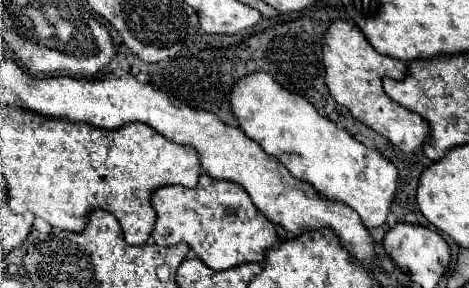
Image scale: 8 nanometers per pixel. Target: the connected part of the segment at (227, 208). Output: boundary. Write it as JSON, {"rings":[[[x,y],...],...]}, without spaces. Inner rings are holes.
{"rings":[[[206,173],[200,175],[200,181],[194,189],[188,189],[182,185],[166,185],[166,187],[156,189],[150,197],[150,203],[158,217],[154,231],[152,231],[154,243],[156,245],[176,245],[184,241],[214,271],[226,271],[242,263],[260,263],[264,261],[266,249],[270,249],[278,239],[276,227],[254,207],[250,195],[240,185],[232,181],[214,181]]]}

